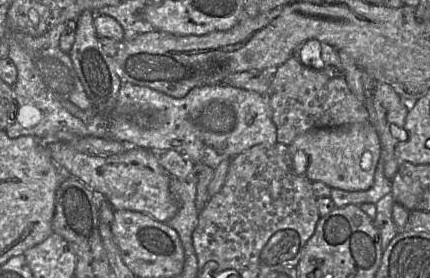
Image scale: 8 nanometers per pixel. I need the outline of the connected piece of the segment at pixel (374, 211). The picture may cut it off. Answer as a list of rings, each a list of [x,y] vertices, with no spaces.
[[[392,193],[382,197],[376,204],[363,203],[358,205],[375,223],[381,238],[381,246],[384,250],[398,233],[392,218],[394,199]]]

